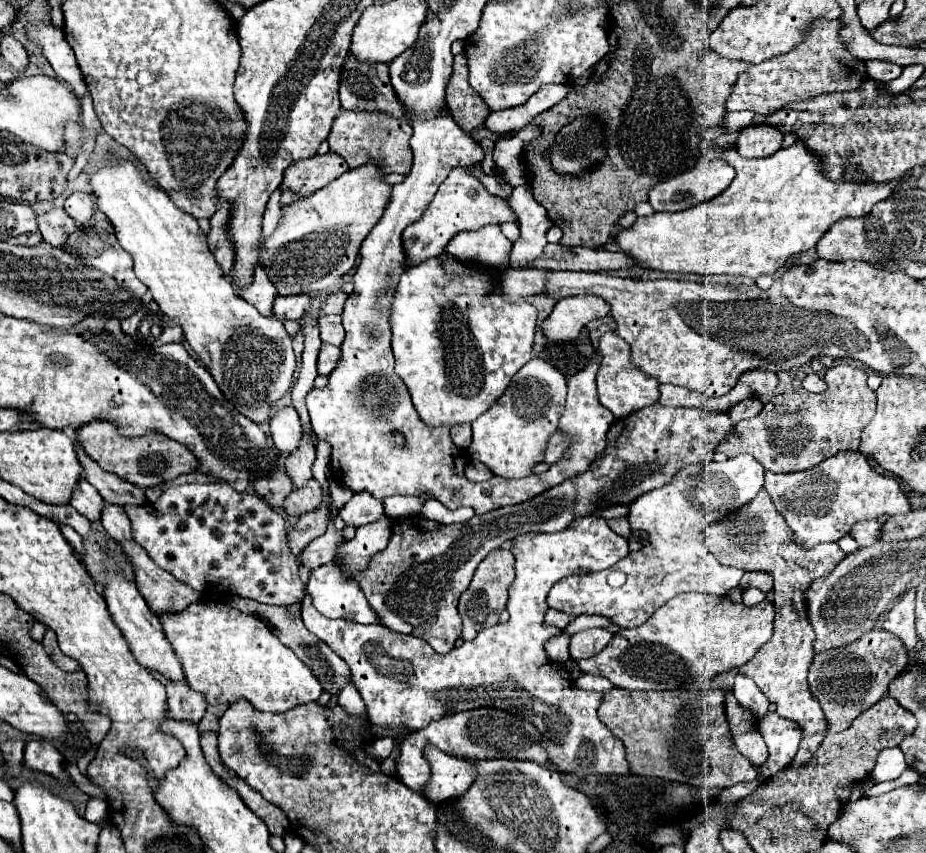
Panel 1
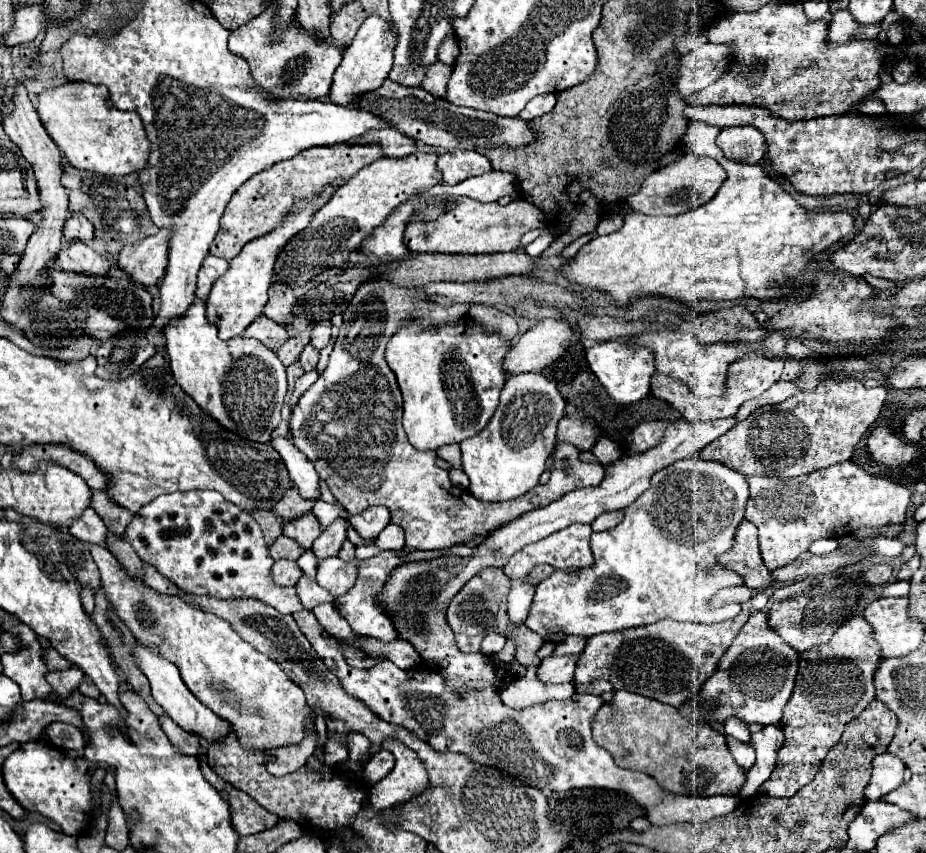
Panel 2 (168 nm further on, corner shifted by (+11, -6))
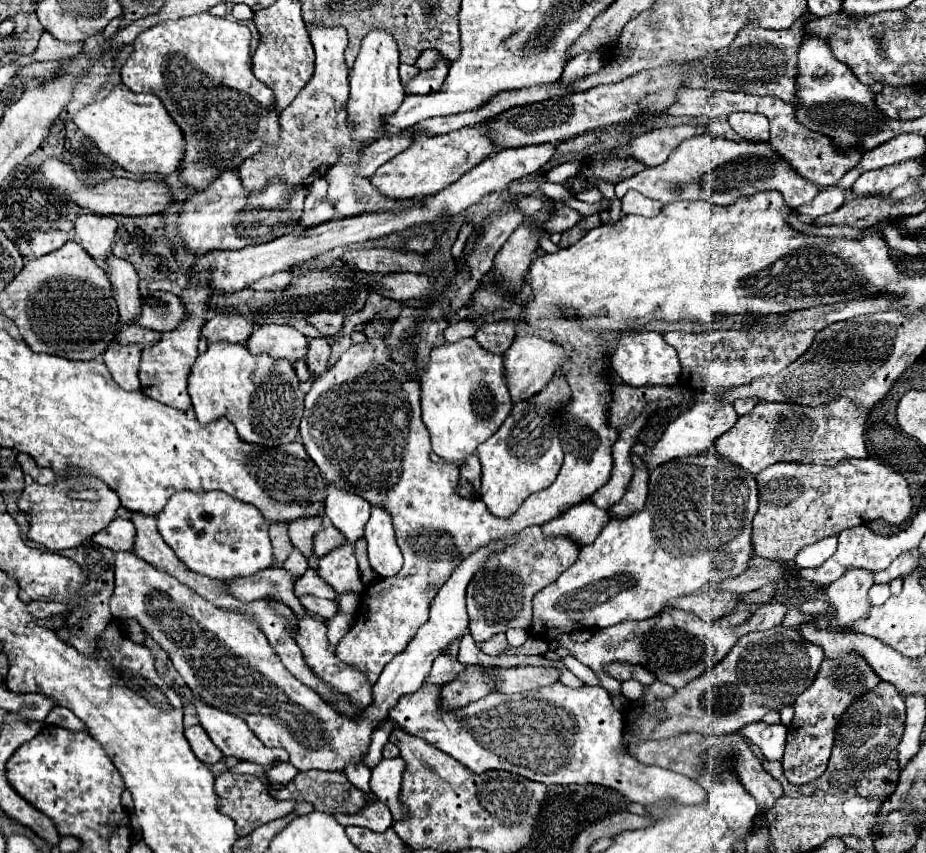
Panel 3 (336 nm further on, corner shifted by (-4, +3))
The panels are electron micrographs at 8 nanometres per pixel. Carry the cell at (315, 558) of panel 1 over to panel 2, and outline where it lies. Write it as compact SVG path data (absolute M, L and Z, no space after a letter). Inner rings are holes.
M276 560L274 568L272 568L272 576L276 580L276 584L284 584L284 586L294 586L298 582L298 578L302 576L300 566L296 564L296 560Z

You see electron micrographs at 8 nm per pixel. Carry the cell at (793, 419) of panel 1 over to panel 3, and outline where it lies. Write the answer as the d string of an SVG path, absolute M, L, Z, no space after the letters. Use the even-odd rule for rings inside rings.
M847 397L821 407L805 407L793 403L767 403L761 401L751 413L737 419L735 427L717 439L715 447L719 455L729 457L733 463L741 465L745 471L757 475L769 465L789 461L789 463L817 463L833 467L841 459L857 457L867 459L867 447L863 441L865 421L869 419L869 409L857 407Z

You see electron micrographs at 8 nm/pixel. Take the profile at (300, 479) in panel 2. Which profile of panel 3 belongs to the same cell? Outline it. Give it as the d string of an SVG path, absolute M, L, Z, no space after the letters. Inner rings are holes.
M329 483L325 515L347 541L357 543L365 537L365 525L371 517L371 505L363 497L347 493Z

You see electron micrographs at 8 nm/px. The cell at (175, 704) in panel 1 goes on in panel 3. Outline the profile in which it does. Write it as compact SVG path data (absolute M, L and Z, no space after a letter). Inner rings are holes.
M201 725L185 729L185 737L187 737L187 741L189 741L189 745L191 745L191 749L199 761L203 761L207 765L221 761L223 753L213 745L213 741L209 739L209 735L205 733L205 729Z

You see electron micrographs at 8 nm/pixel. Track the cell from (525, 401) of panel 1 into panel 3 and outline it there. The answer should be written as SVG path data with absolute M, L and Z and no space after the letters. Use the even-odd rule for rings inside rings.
M561 377L551 379L551 383L539 395L513 405L503 425L485 443L479 445L477 457L483 467L481 501L495 517L511 517L531 493L545 489L555 481L563 465L563 451L557 435L559 425L555 415L567 403L569 387Z

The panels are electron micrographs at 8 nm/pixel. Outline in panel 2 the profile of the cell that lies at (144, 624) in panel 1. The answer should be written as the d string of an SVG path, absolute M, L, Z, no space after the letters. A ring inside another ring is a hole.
M136 640L134 646L132 646L132 652L134 652L132 656L134 656L136 666L142 670L142 674L148 678L148 682L150 682L150 686L152 686L152 696L154 696L154 700L164 708L164 712L166 712L176 724L180 724L182 728L192 730L192 732L204 736L206 740L220 740L220 736L228 734L230 724L228 724L226 720L222 720L220 716L212 714L212 712L184 686L178 668L176 668L170 660L166 660L166 658L160 654L160 648L156 648L156 646L146 646L146 644L142 644L142 642Z

